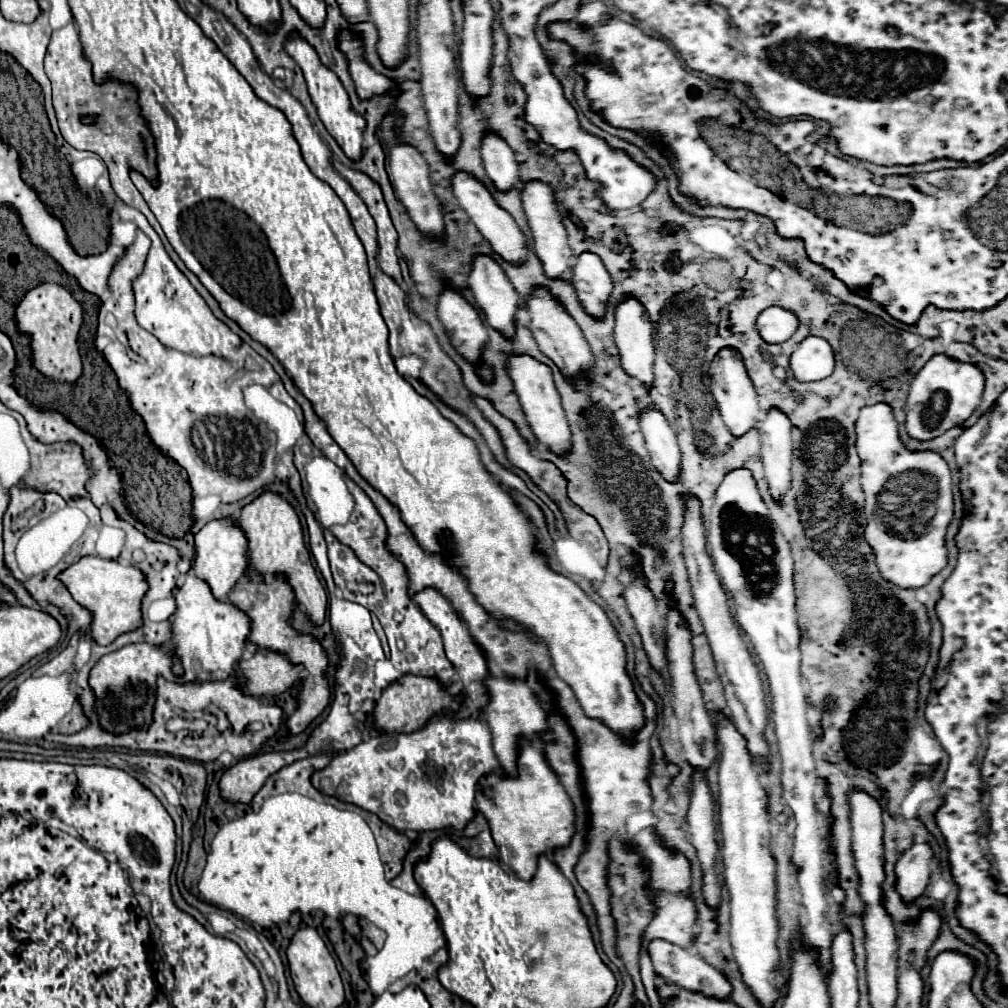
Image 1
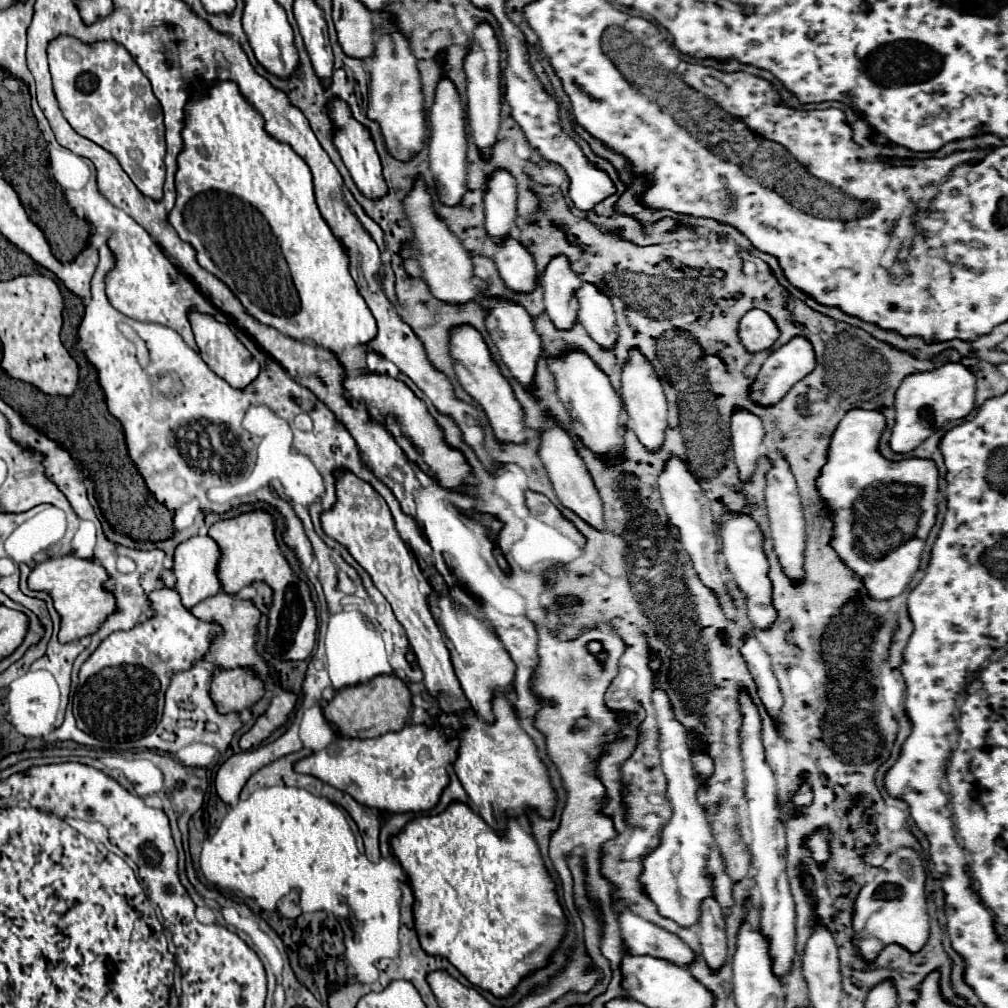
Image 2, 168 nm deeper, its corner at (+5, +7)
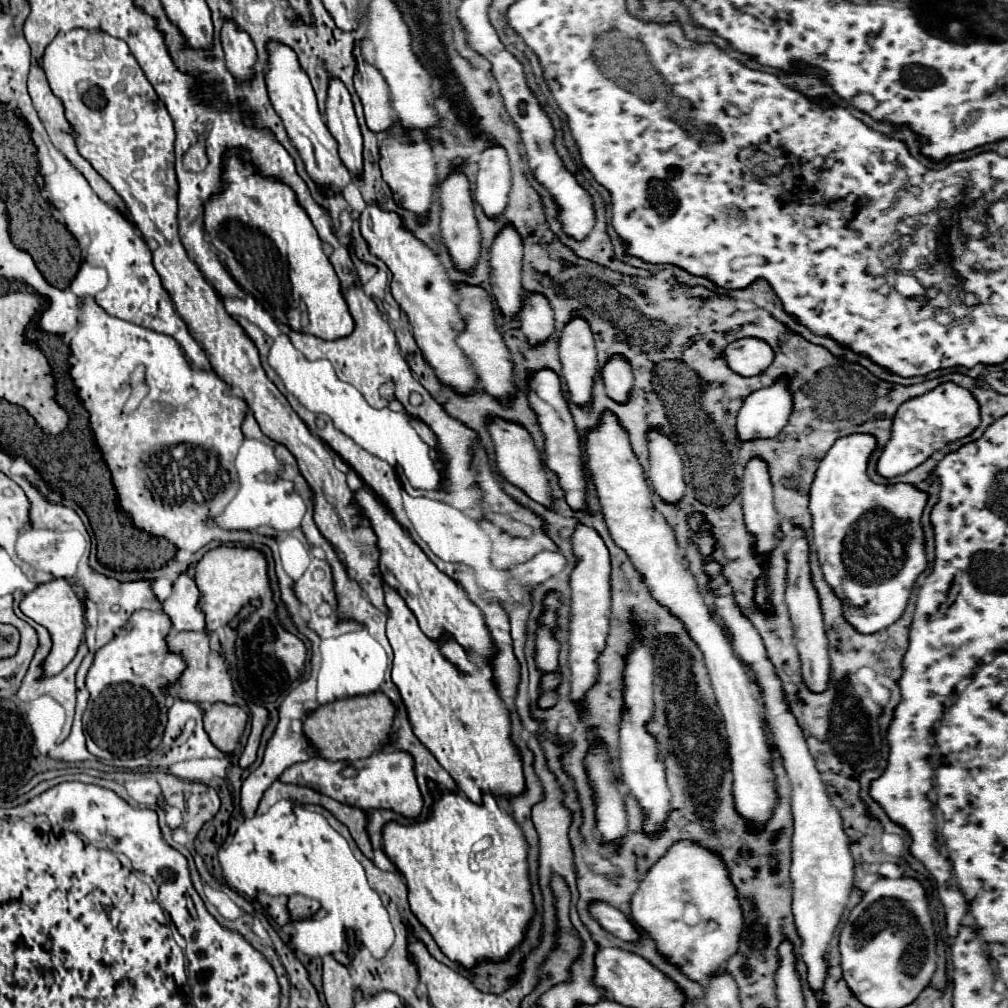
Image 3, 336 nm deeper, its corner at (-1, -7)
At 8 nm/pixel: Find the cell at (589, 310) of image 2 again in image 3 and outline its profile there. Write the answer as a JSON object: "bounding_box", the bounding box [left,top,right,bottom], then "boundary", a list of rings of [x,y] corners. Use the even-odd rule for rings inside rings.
{"bounding_box":[601,355,633,403],"boundary":[[[615,355],[607,361],[607,365],[601,369],[601,377],[605,383],[607,395],[617,403],[627,403],[633,389],[633,373],[631,365],[623,355]]]}

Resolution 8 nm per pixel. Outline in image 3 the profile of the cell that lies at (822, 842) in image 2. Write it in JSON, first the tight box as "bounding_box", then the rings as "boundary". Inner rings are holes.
{"bounding_box":[689,515,853,995],"boundary":[[[693,515],[689,519],[691,527],[697,529],[695,543],[699,545],[703,557],[707,559],[705,571],[711,577],[711,589],[715,591],[715,605],[717,615],[723,619],[723,623],[731,631],[731,643],[735,647],[735,653],[753,667],[757,685],[761,691],[761,707],[765,711],[765,721],[771,727],[771,741],[775,749],[781,753],[789,781],[791,781],[791,809],[793,809],[793,839],[791,839],[791,887],[793,887],[793,917],[795,917],[795,929],[803,941],[801,945],[801,957],[807,965],[807,983],[815,995],[823,993],[825,981],[829,975],[829,943],[833,939],[833,933],[841,921],[841,915],[845,911],[849,893],[853,889],[853,857],[849,851],[849,839],[843,831],[841,815],[833,807],[825,785],[821,781],[821,775],[815,767],[815,761],[811,759],[807,751],[807,743],[803,743],[803,735],[799,735],[799,727],[795,727],[795,719],[787,715],[787,703],[783,703],[783,689],[779,687],[779,679],[775,679],[775,673],[771,671],[771,663],[767,659],[763,641],[757,633],[757,629],[745,619],[735,607],[735,599],[731,599],[731,587],[727,587],[727,581],[723,575],[719,575],[721,567],[719,563],[711,561],[713,553],[713,539],[709,535],[711,525],[703,519],[703,515]]]}

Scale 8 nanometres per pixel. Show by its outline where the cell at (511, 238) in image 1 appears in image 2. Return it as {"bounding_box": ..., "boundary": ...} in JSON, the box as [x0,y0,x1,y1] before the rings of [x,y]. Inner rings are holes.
{"bounding_box":[495,237,537,293],"boundary":[[[505,237],[501,243],[497,243],[495,263],[499,275],[503,277],[509,289],[523,291],[523,293],[533,291],[537,279],[537,267],[531,253],[527,251],[527,247],[521,245],[521,241],[513,237]]]}

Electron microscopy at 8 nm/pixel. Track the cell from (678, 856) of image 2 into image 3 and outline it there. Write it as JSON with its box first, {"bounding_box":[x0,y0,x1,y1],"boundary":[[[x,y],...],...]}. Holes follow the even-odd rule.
{"bounding_box":[631,843,743,983],"boundary":[[[675,843],[675,847],[671,847],[671,851],[651,867],[633,895],[631,909],[633,921],[655,941],[657,953],[671,965],[679,967],[679,971],[691,981],[705,983],[705,979],[719,975],[723,971],[723,963],[737,953],[743,915],[739,915],[739,903],[735,903],[735,887],[731,887],[727,871],[719,867],[719,859],[711,859],[711,855],[707,855],[703,847],[695,847],[695,843]]]}

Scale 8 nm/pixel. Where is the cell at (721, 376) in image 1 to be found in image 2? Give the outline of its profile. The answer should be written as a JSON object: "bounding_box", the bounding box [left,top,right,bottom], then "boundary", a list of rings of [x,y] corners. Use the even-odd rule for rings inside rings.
{"bounding_box":[729,407,765,481],"boundary":[[[737,407],[731,413],[729,423],[731,423],[733,455],[739,465],[739,477],[747,481],[753,475],[753,465],[763,451],[765,429],[761,419],[743,407]]]}

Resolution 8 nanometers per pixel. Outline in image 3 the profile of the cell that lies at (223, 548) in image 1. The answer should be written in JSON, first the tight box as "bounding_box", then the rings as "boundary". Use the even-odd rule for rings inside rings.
{"bounding_box":[163,575,203,631],"boundary":[[[179,575],[173,583],[173,593],[163,601],[163,613],[169,615],[173,629],[177,631],[203,631],[203,613],[197,609],[199,589],[187,575]]]}

